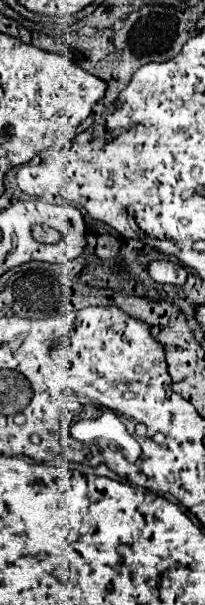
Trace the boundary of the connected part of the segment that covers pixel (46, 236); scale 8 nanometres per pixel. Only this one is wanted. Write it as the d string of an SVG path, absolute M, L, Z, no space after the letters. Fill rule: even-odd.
M32 225L32 237L38 241L38 243L58 243L60 241L60 233L52 227L44 227L44 225Z

